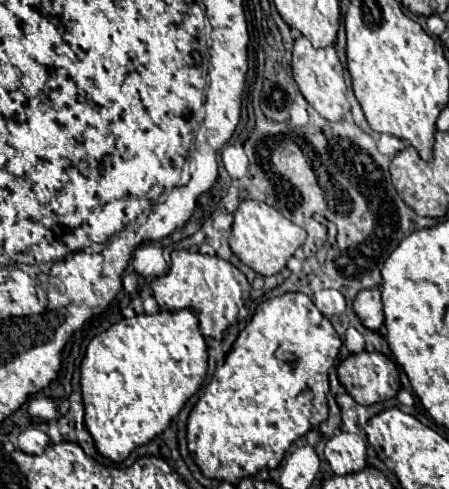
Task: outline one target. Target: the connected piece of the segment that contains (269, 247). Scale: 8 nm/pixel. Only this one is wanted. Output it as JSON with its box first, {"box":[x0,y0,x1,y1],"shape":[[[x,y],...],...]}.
{"box":[230,200,306,276],"shape":[[[244,200],[234,212],[234,224],[230,234],[230,248],[240,258],[242,264],[252,268],[262,276],[274,276],[284,266],[286,260],[304,244],[306,232],[284,218],[276,208],[258,200]]]}

